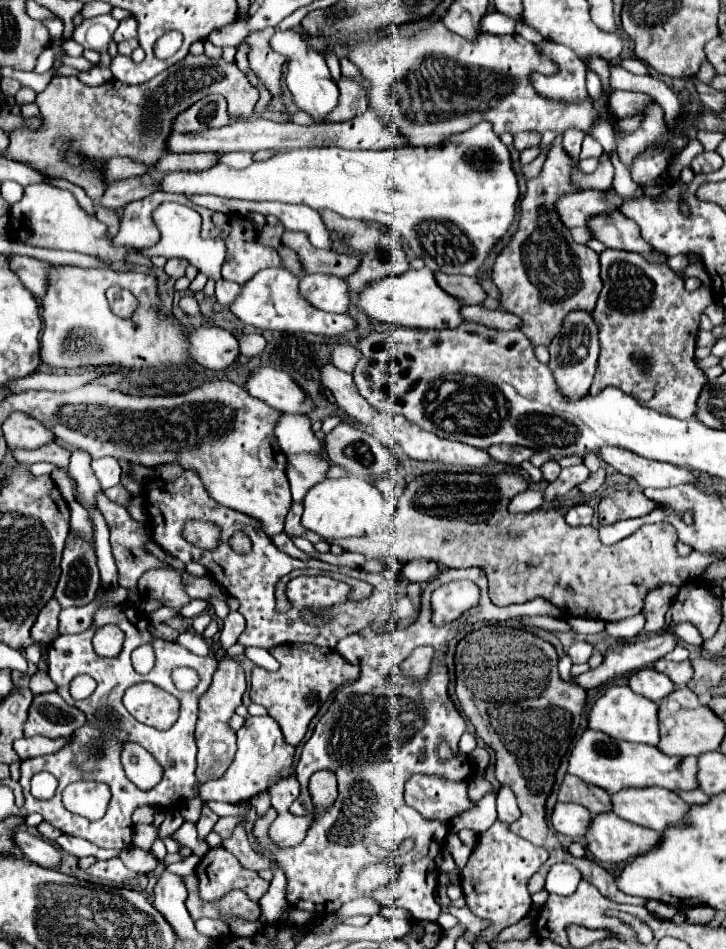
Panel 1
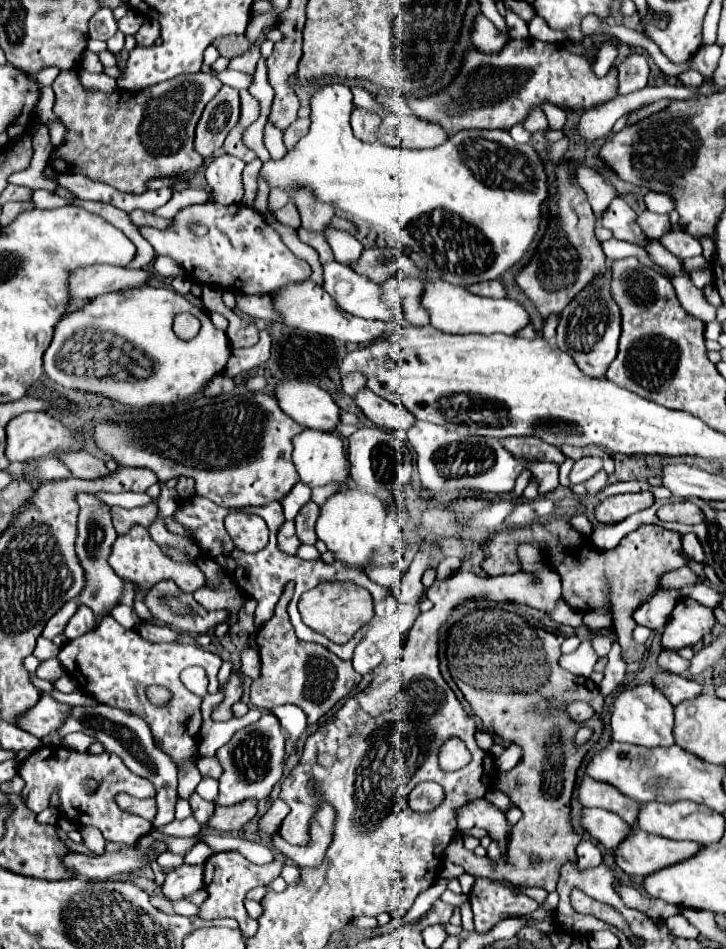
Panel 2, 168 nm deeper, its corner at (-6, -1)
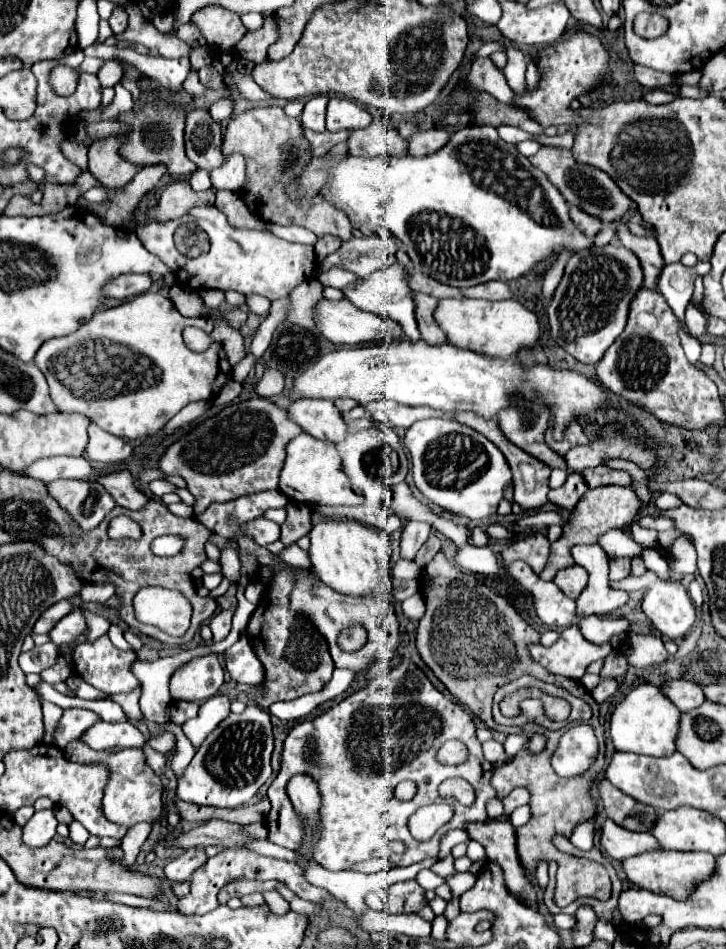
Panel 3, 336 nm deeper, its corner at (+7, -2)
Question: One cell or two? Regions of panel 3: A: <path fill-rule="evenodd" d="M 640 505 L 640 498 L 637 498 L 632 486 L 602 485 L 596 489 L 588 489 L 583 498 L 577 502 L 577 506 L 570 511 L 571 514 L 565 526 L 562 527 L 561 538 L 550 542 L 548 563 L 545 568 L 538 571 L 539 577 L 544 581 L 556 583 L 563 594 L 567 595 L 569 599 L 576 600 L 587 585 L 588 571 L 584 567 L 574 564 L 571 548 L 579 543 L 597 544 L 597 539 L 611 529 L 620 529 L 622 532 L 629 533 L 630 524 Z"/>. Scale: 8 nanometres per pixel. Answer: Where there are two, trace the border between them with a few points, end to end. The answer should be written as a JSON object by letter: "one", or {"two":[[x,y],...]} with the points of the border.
{"A":{"two":[[574,564],[561,568],[551,579],[552,581]]}}

